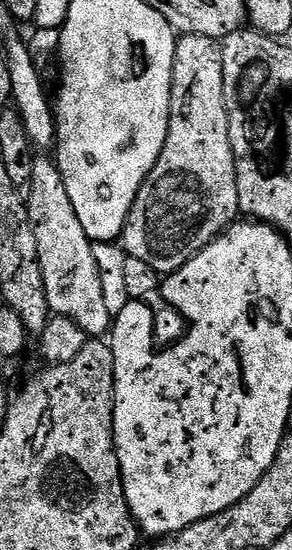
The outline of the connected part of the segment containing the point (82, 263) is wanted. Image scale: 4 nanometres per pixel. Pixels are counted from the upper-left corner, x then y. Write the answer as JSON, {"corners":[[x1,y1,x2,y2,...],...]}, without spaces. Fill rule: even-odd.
{"corners":[[33,157,26,205,35,243,38,244,39,267,42,268,49,311,74,319,89,337,103,337,111,329,112,316,102,300,101,277,94,261,92,242,75,215,70,192,66,192,60,169,51,157]]}

